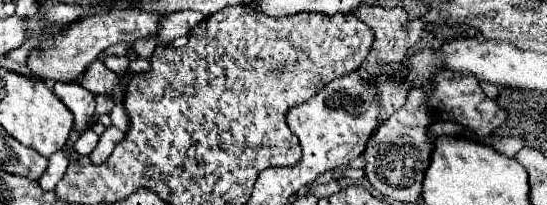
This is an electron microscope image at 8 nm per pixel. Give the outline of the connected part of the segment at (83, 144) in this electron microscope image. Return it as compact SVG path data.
M87 128L81 136L79 136L79 140L73 144L73 150L77 152L77 154L83 154L83 156L89 156L91 152L93 152L93 148L97 146L97 134L91 130L91 128Z

